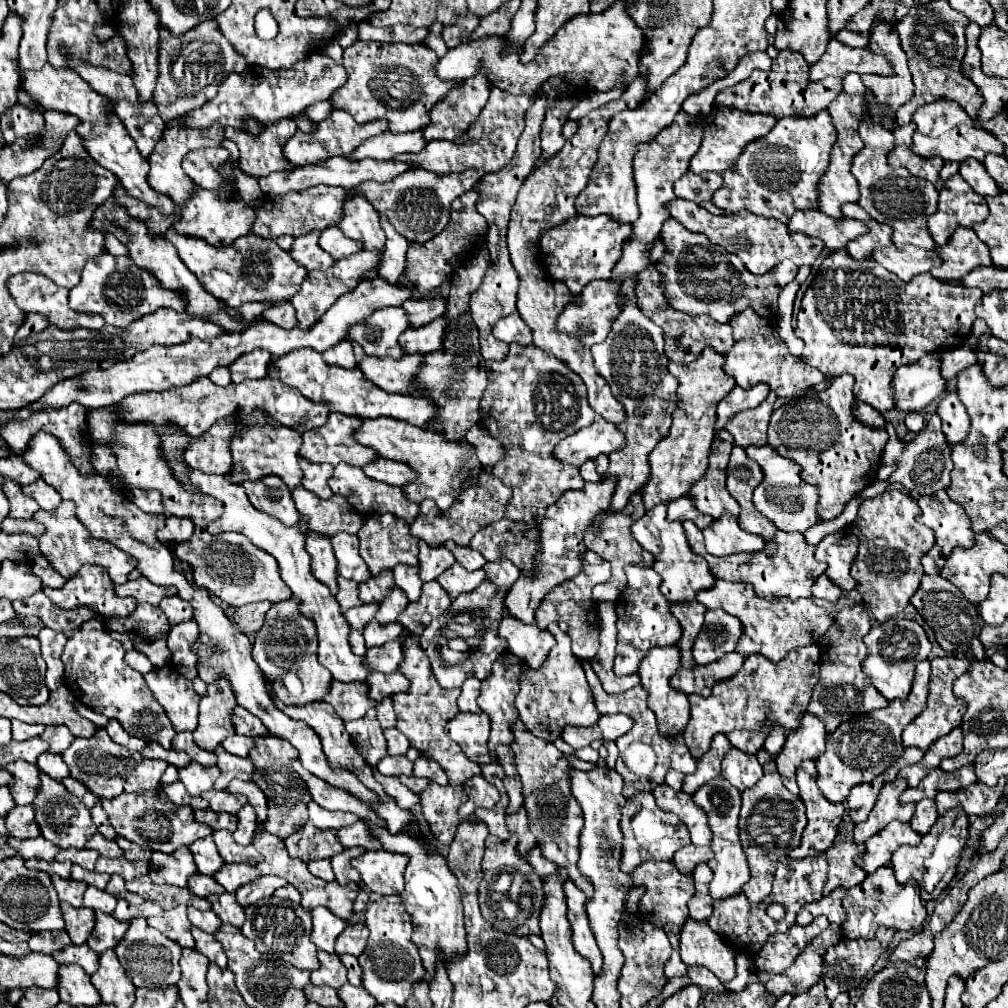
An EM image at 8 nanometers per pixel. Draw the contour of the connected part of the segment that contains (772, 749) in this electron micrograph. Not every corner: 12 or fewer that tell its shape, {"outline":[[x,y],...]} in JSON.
{"outline":[[782,731],[768,735],[764,751],[776,757],[786,741]]}

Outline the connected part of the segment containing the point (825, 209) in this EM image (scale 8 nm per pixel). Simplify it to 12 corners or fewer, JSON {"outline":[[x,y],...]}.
{"outline":[[846,75],[828,107],[838,141],[820,183],[820,211],[844,219],[842,205],[858,203],[850,173],[864,147],[858,135],[866,87]]}

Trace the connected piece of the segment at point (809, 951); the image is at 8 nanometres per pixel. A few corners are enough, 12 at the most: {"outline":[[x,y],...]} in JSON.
{"outline":[[830,925],[800,951],[794,965],[774,975],[768,993],[806,993],[822,973],[822,955],[838,943]]}

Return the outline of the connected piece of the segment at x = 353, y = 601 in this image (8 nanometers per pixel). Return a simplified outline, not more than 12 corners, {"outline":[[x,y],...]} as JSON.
{"outline":[[338,577],[334,595],[342,613],[362,605],[358,583]]}

